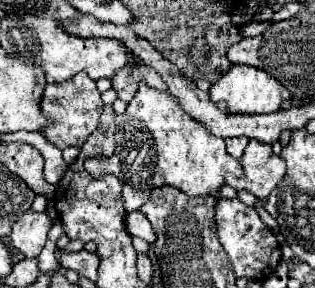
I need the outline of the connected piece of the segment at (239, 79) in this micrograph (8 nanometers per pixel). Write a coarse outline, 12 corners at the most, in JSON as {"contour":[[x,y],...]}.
{"contour":[[233,66],[211,86],[231,114],[281,110],[283,86],[267,72]]}

